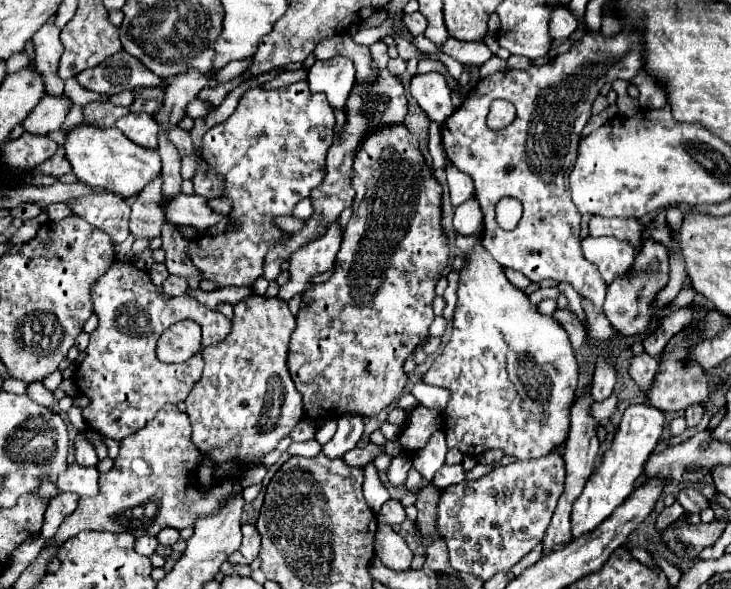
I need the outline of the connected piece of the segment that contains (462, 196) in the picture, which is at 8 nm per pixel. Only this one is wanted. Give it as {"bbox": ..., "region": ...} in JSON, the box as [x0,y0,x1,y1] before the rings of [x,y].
{"bbox":[446,166,474,207],"region":[[[446,166],[446,174],[448,174],[448,188],[450,188],[450,199],[454,207],[470,200],[474,194],[474,186],[472,180],[462,174],[460,170],[456,170],[454,166]]]}

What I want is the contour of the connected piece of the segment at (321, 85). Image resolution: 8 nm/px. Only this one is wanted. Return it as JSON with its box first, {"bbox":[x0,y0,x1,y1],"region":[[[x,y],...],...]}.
{"bbox":[308,56,356,108],"region":[[[344,56],[318,60],[308,68],[310,90],[324,92],[332,108],[344,108],[354,82],[356,82],[354,64],[350,58]]]}

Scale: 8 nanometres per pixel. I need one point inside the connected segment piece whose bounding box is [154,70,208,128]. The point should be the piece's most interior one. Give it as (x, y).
(181, 90)

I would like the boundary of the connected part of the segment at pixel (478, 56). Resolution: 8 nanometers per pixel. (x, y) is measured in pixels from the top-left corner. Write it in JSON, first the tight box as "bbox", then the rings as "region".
{"bbox":[444,38,494,66],"region":[[[448,38],[444,44],[444,50],[460,64],[474,64],[474,66],[482,66],[486,60],[494,56],[490,48],[482,42],[462,42],[456,38]]]}

